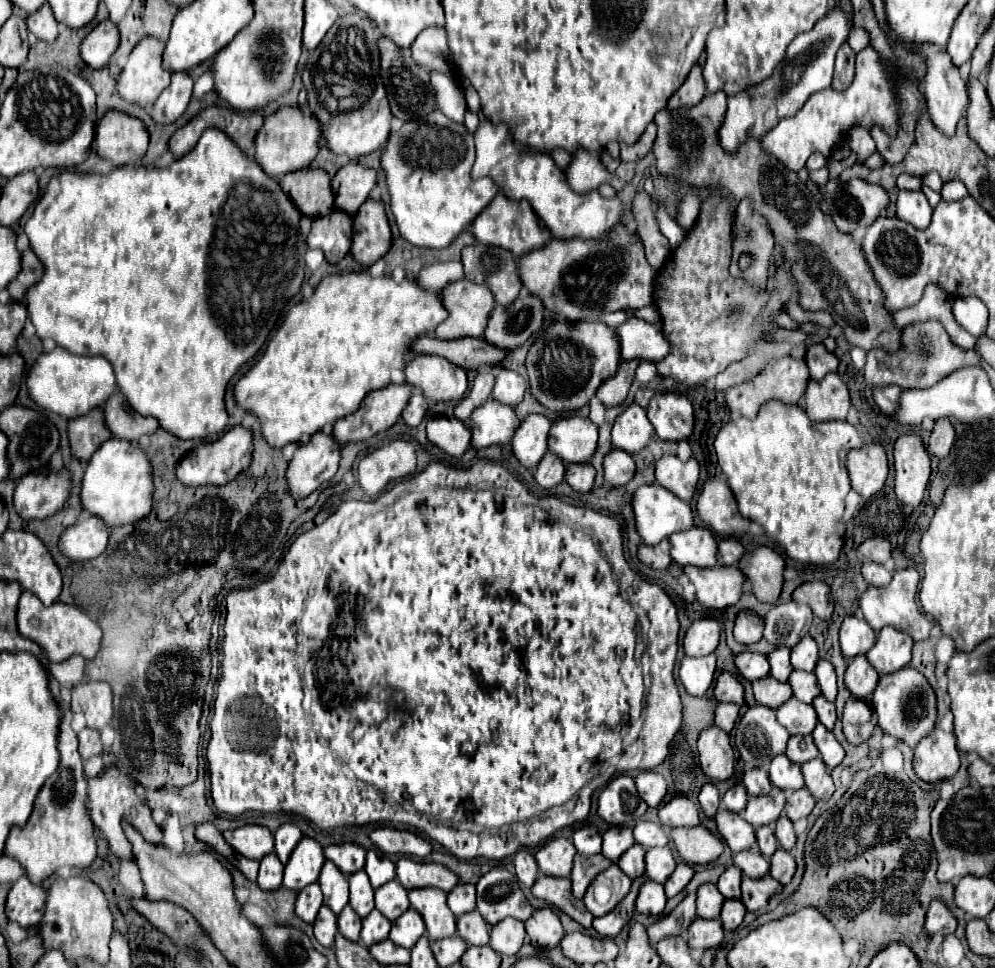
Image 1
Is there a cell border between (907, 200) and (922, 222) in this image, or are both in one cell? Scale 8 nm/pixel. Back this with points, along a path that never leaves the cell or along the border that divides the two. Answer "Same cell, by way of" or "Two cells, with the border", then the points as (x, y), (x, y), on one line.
Same cell, by way of (916, 211)

